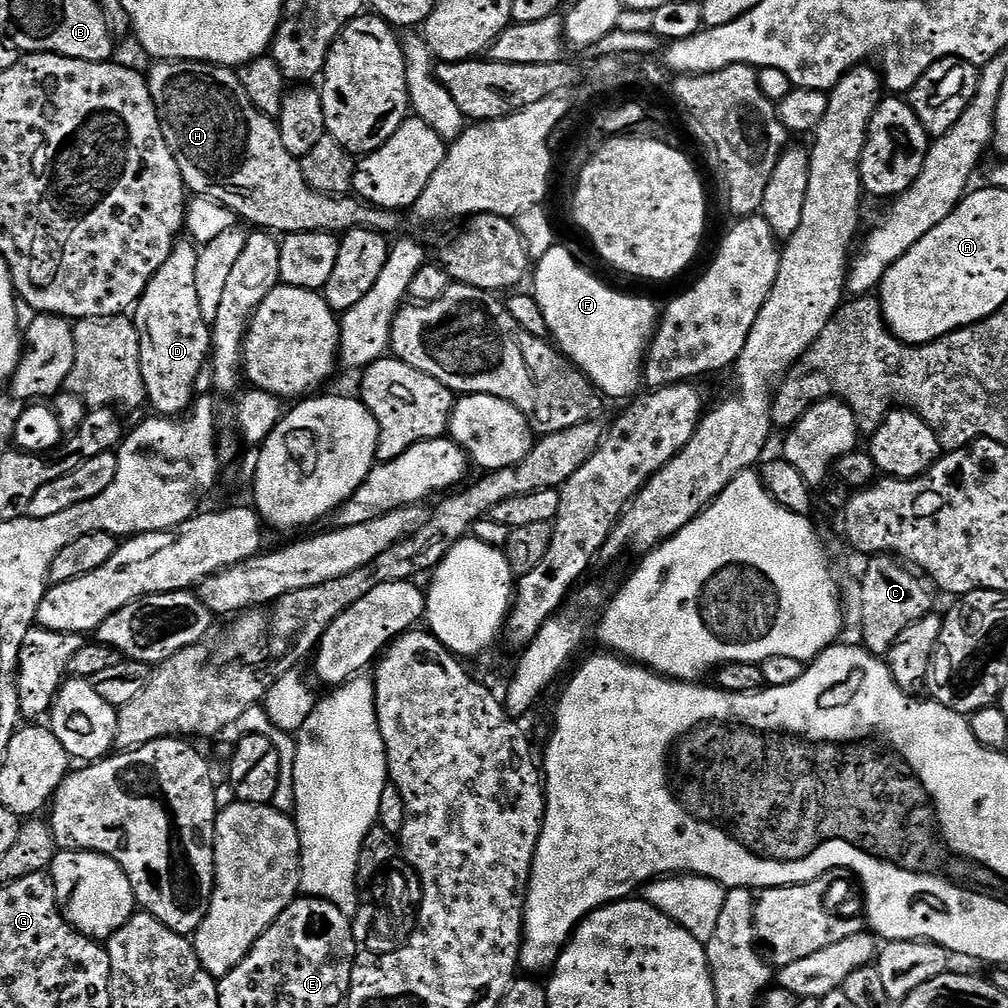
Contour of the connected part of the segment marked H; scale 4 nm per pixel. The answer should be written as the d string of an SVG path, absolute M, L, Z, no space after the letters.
M162 60L151 65L152 69L147 69L146 79L150 86L150 98L154 98L154 106L158 110L158 122L162 126L162 138L166 138L166 146L170 146L170 154L174 154L174 162L178 162L178 170L182 170L184 186L193 197L204 197L208 200L216 201L223 207L236 213L241 221L249 220L252 226L260 230L267 230L273 234L291 234L293 232L331 232L333 234L343 234L352 228L369 228L375 232L393 234L400 228L401 213L391 212L385 208L374 208L371 204L356 199L355 195L327 196L321 192L316 192L306 182L306 178L300 169L300 160L291 156L287 152L282 142L279 123L273 117L262 114L250 102L244 87L240 85L240 77L231 67L218 64L203 64L201 60Z

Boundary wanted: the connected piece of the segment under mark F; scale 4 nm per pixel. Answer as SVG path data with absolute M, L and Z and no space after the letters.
M560 247L546 250L534 264L534 295L542 314L546 314L551 339L605 397L627 401L641 391L648 345L656 335L658 308L656 312L644 296L623 296L607 288L572 257L570 249Z

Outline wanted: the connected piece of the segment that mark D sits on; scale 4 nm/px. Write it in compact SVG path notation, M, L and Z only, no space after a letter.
M191 239L176 241L174 250L162 270L150 278L140 301L134 305L134 323L140 335L140 365L147 403L157 417L180 418L193 407L197 399L196 383L200 371L205 371L212 351L212 330L202 320L198 304L195 270L199 258L197 245Z

